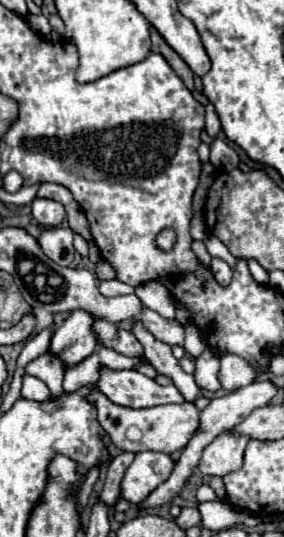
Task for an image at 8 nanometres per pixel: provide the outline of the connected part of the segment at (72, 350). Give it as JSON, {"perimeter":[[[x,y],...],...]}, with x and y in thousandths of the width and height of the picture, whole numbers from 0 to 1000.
{"perimeter":[[[257,579],[194,616],[173,654],[194,657],[229,676],[229,683],[285,676],[349,642],[342,620],[327,616],[335,598],[342,590],[313,587],[306,579]]]}

